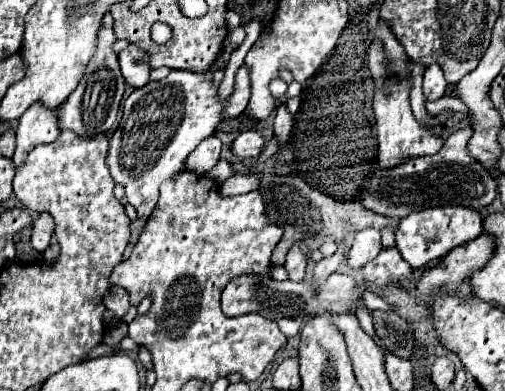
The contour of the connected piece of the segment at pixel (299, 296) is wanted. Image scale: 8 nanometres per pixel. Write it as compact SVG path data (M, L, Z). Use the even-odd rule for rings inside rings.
M333 273L325 281L319 293L315 293L313 281L295 283L295 281L275 281L271 277L261 277L261 279L259 277L237 277L225 287L223 297L221 297L221 307L223 307L223 313L229 317L239 317L243 313L265 315L279 325L283 335L295 337L301 331L307 317L323 315L327 311L337 311L337 309L351 311L355 315L357 301L363 301L357 289L357 281L355 277L345 275L345 273Z

